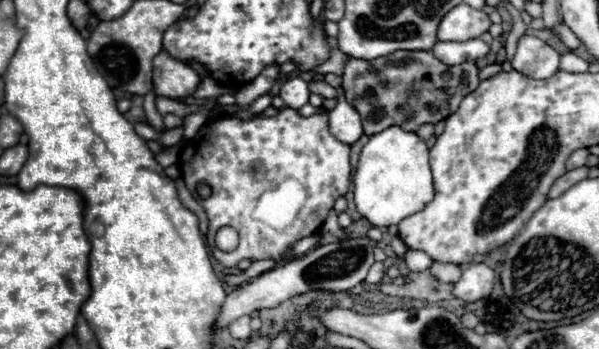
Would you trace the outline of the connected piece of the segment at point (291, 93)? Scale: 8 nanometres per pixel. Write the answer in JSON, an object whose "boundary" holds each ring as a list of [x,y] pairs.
{"boundary":[[[292,76],[288,78],[282,88],[280,88],[280,98],[284,100],[286,106],[298,110],[302,108],[306,102],[308,102],[308,96],[310,96],[310,90],[308,90],[308,84],[300,78],[300,76]]]}

